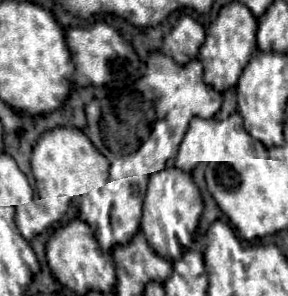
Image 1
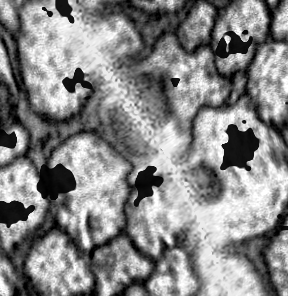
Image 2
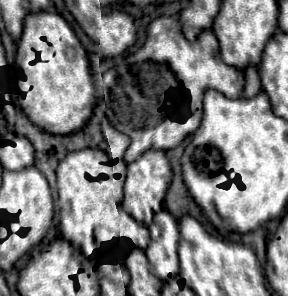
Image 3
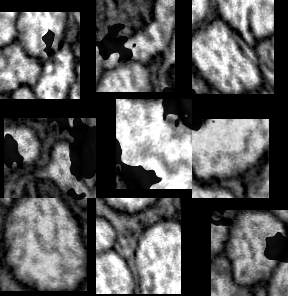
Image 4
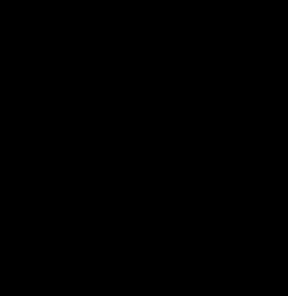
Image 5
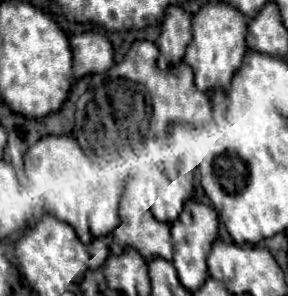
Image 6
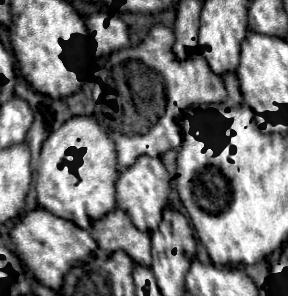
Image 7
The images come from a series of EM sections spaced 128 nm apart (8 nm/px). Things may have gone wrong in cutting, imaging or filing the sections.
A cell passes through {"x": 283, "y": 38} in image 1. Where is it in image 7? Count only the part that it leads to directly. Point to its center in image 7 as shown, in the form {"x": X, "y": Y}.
{"x": 266, "y": 15}

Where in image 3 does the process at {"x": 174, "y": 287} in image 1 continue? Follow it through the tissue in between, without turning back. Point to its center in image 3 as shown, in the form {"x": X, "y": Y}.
{"x": 162, "y": 253}

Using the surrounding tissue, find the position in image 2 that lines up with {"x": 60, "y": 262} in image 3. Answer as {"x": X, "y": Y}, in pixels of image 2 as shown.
{"x": 57, "y": 247}

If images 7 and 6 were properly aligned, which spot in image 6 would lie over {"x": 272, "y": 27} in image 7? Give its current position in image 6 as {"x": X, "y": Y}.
{"x": 273, "y": 44}

